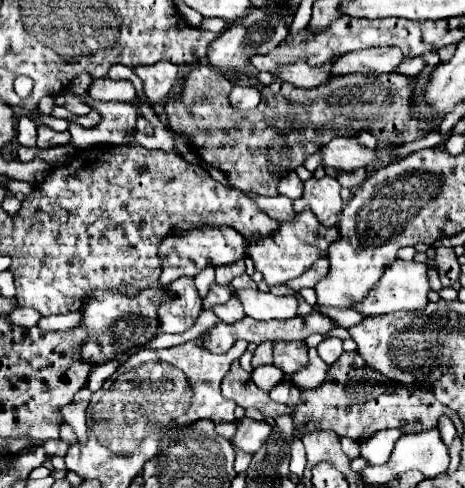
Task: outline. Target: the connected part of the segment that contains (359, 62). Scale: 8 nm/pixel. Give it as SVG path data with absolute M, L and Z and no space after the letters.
M369 48L369 50L357 50L347 52L339 56L331 64L331 76L347 76L347 74L387 74L393 72L399 62L403 60L403 54L397 52L397 48Z

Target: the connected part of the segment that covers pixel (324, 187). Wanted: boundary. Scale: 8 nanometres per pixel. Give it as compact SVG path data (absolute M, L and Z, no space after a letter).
M323 176L321 180L311 178L305 182L303 196L295 200L295 210L301 212L303 208L311 208L311 212L317 216L317 220L323 222L323 226L335 226L343 210L339 190L341 184L331 176Z

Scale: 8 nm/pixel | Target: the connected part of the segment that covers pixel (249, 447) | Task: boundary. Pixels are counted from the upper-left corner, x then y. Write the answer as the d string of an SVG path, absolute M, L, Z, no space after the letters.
M243 418L237 422L237 434L231 440L231 444L241 448L243 452L255 454L261 448L261 432L271 432L271 426L267 422L255 422L251 418Z

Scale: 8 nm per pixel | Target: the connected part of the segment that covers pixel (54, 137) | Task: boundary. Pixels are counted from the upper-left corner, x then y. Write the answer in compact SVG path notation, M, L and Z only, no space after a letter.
M37 126L37 146L39 148L49 148L57 144L69 144L71 137L69 132L53 132L47 126Z

